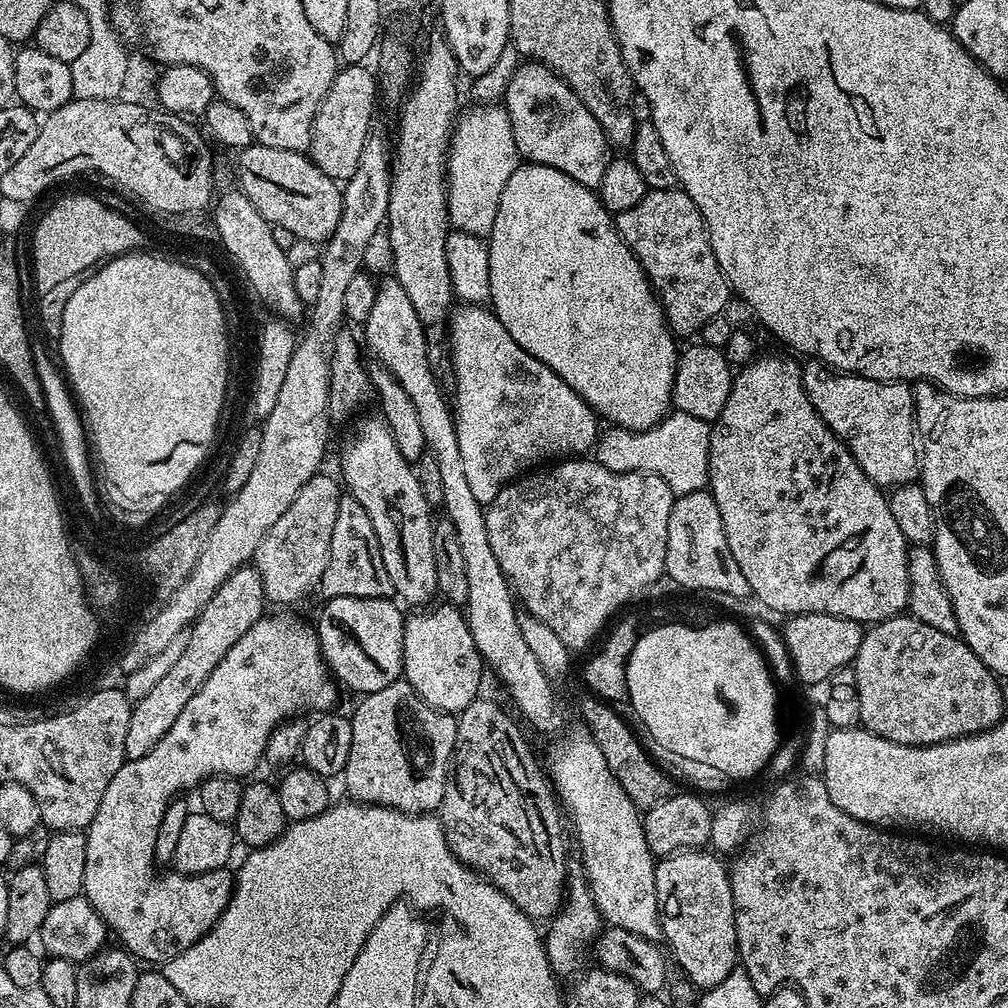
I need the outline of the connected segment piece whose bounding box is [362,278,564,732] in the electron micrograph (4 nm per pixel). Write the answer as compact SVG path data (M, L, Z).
M395 278L380 280L376 289L376 301L370 310L370 318L362 325L366 348L373 352L375 359L402 386L406 398L414 402L418 409L418 422L422 425L422 434L428 443L428 452L438 462L438 471L442 473L442 510L446 518L454 522L458 533L458 543L464 555L468 587L466 619L474 646L478 646L481 658L489 669L496 671L498 679L504 682L508 696L516 703L516 708L528 719L532 728L540 732L556 732L564 724L564 712L560 709L560 700L552 689L553 681L542 670L538 658L530 651L530 646L518 630L518 601L508 583L502 566L498 566L498 557L490 546L490 537L486 534L485 505L474 498L466 479L466 469L462 467L462 454L458 450L456 418L450 407L450 400L444 397L436 376L432 373L434 362L428 357L428 334L414 311L410 294L402 290Z

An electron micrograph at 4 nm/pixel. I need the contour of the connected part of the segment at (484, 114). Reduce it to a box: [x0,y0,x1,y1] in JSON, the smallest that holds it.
[448,103,522,237]

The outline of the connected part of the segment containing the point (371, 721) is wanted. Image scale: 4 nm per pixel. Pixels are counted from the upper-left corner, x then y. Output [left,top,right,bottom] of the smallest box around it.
[342,678,457,814]

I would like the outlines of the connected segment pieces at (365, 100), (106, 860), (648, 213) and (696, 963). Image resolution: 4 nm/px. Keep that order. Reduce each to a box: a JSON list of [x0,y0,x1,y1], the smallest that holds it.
[[310,64,378,182],[82,614,338,965],[614,188,730,337],[654,850,738,990]]

